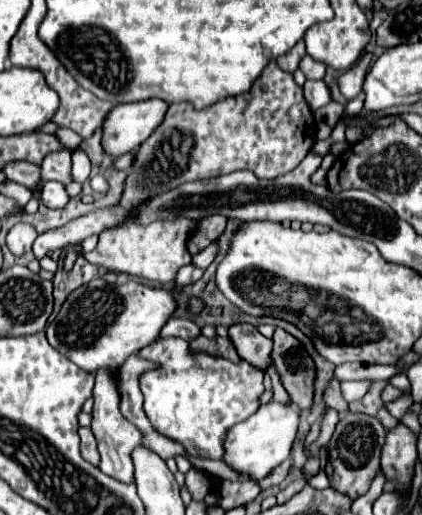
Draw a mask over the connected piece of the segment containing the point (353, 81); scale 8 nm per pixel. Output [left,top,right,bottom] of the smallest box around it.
[338,54,372,100]

